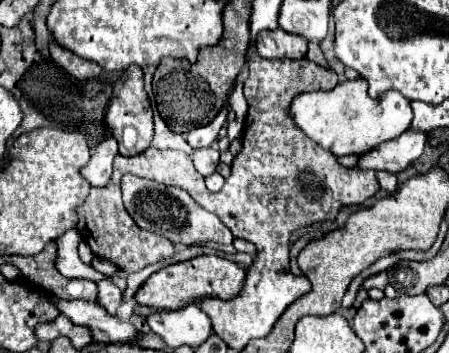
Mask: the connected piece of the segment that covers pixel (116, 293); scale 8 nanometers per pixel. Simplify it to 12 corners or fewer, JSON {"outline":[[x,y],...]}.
{"outline":[[110,281],[98,283],[98,305],[114,315],[122,291]]}

